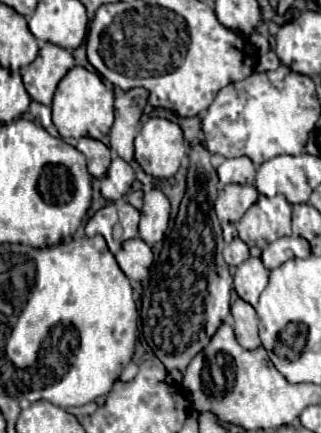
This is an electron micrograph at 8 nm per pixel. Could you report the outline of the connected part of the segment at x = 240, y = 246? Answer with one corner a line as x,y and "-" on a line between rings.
238,237
230,243
230,245
226,245
226,249
224,249
224,259
226,259
226,263
230,265
230,267
236,267
236,265
240,265
242,261
246,261
250,255
248,255
248,247
244,245
244,241
240,241

